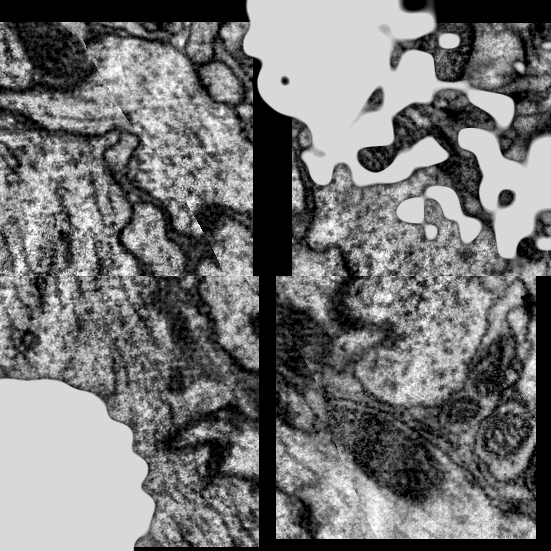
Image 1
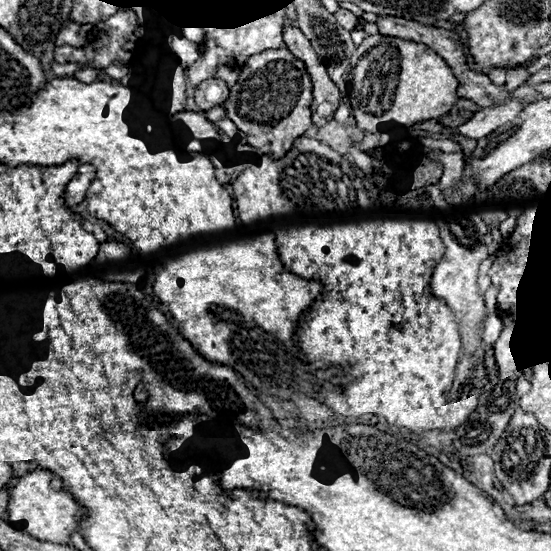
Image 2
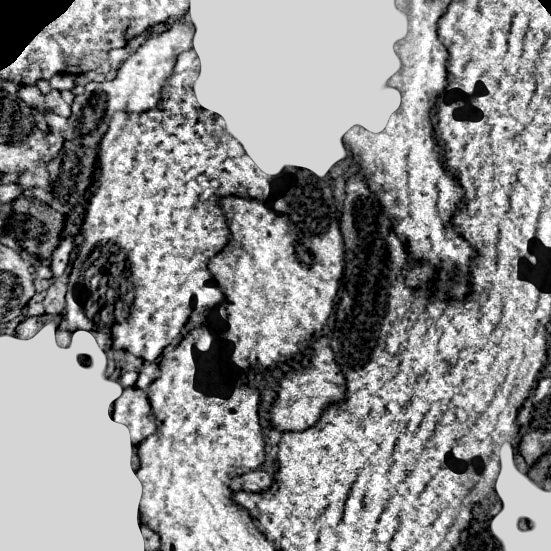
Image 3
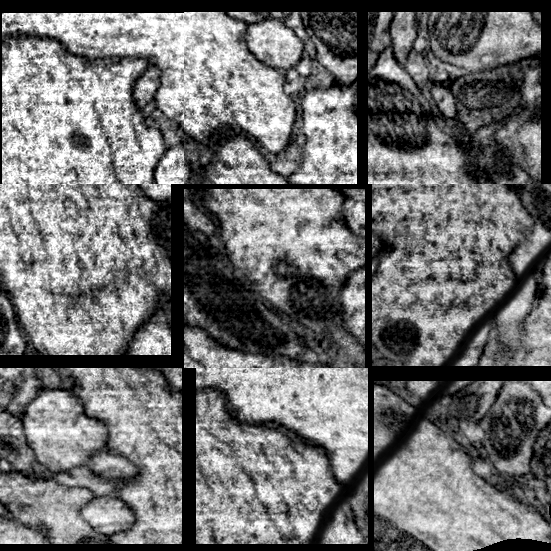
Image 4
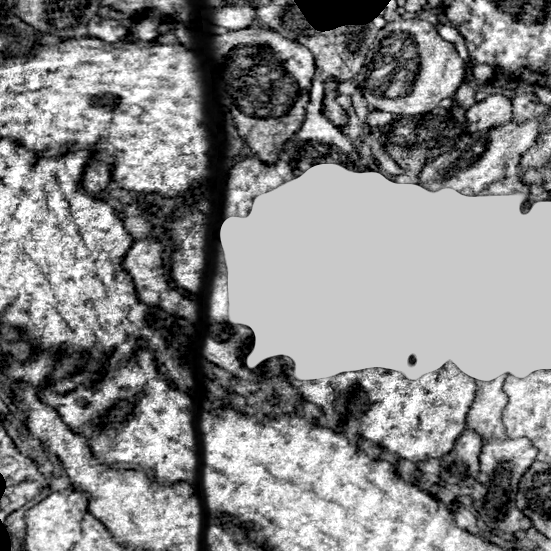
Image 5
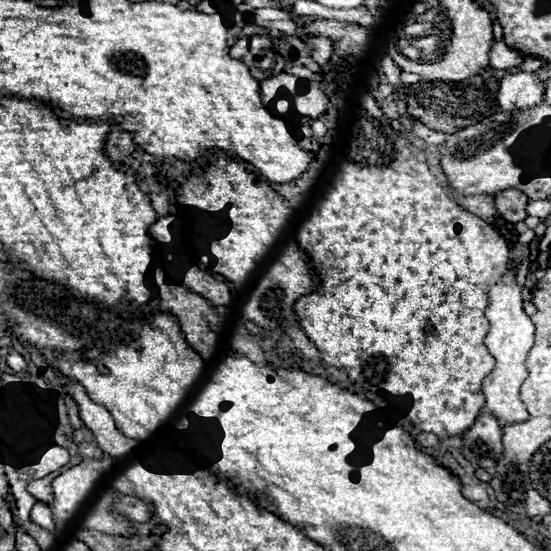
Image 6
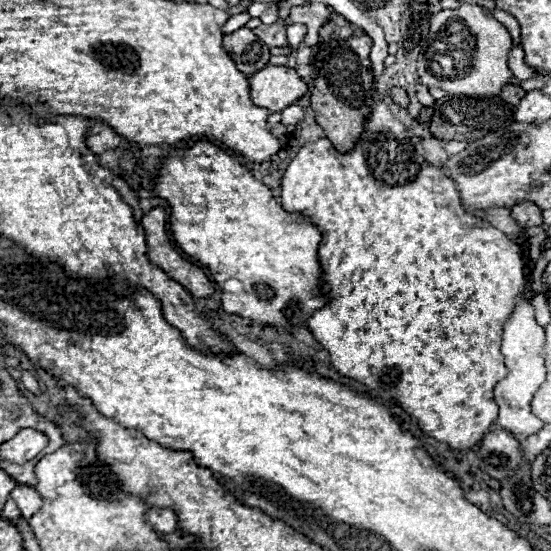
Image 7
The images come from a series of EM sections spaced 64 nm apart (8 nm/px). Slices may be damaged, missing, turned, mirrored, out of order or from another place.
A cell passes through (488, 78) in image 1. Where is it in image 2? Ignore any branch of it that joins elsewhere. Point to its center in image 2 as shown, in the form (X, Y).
(393, 82)

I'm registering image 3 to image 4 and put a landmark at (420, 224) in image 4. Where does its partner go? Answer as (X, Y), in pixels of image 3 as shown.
(187, 188)

